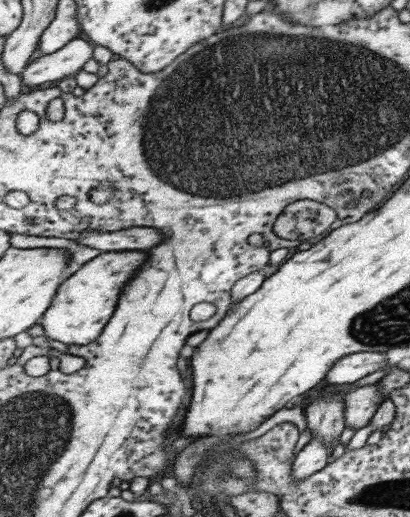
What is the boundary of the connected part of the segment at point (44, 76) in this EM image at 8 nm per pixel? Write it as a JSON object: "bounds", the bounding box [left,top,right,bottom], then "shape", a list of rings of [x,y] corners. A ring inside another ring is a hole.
{"bounds":[20,36,95,88],"shape":[[[85,36],[73,39],[62,49],[50,55],[37,55],[20,74],[22,83],[30,88],[53,81],[60,82],[70,76],[76,76],[85,67],[85,63],[94,57],[95,45]]]}

